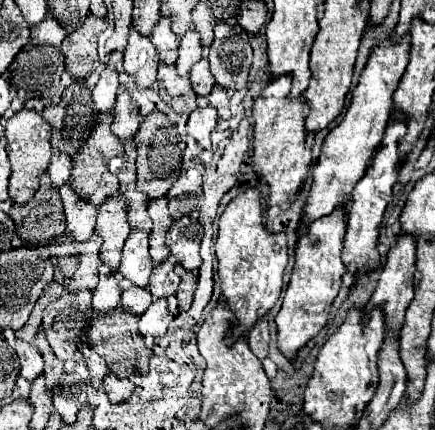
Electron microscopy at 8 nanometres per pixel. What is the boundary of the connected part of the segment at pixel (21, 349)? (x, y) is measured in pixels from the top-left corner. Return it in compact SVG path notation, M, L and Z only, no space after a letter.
M16 340L16 354L20 358L20 366L22 366L22 376L28 380L28 382L34 382L40 374L42 374L42 366L44 366L44 360L40 356L40 352L36 350L34 344L26 344L22 340Z

